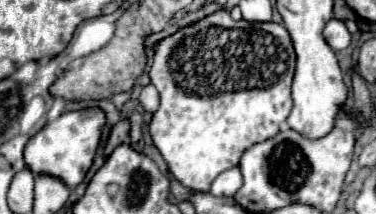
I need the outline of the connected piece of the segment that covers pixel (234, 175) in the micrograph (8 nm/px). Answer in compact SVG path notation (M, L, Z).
M232 167L214 179L210 193L216 197L232 197L240 187L242 187L242 173L238 167Z

